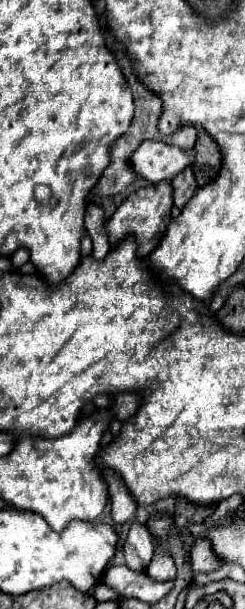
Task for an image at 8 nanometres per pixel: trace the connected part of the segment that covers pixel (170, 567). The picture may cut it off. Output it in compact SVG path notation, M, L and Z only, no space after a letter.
M155 539L155 550L153 553L153 559L147 567L147 575L157 579L157 581L169 581L169 579L175 579L177 575L177 567L173 563L173 557L168 550L161 550L159 548L159 541Z

